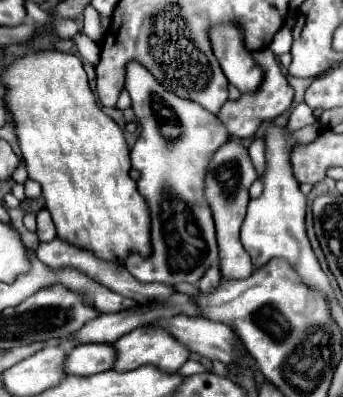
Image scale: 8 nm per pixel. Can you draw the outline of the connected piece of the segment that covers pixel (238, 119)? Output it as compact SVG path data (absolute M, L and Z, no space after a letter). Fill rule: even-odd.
M268 48L258 50L258 52L254 52L254 58L256 58L256 62L266 72L260 90L256 94L242 94L240 100L236 100L236 102L228 100L222 106L222 110L218 112L218 118L224 122L224 126L228 128L228 132L232 136L238 136L238 138L250 138L250 136L254 136L254 132L258 130L258 126L262 122L274 120L274 118L278 117L278 114L286 112L290 108L290 104L292 104L292 98L294 98L294 90L292 90L288 83L287 77L282 74L282 70L280 70L278 62L276 62L276 56L272 54L272 50L268 50Z

